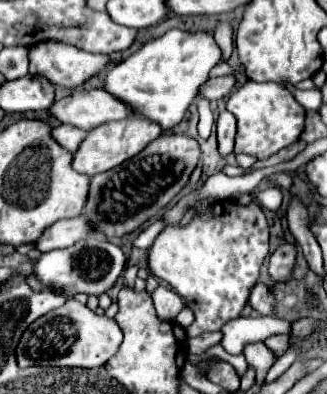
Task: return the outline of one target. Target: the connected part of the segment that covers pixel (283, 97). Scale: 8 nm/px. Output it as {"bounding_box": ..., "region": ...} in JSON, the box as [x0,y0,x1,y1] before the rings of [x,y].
{"bounding_box":[227,81,305,159],"region":[[[247,81],[227,101],[227,109],[237,117],[237,137],[235,153],[255,155],[257,159],[267,159],[283,147],[295,143],[303,133],[305,109],[295,101],[295,97],[279,83],[267,81]]]}

